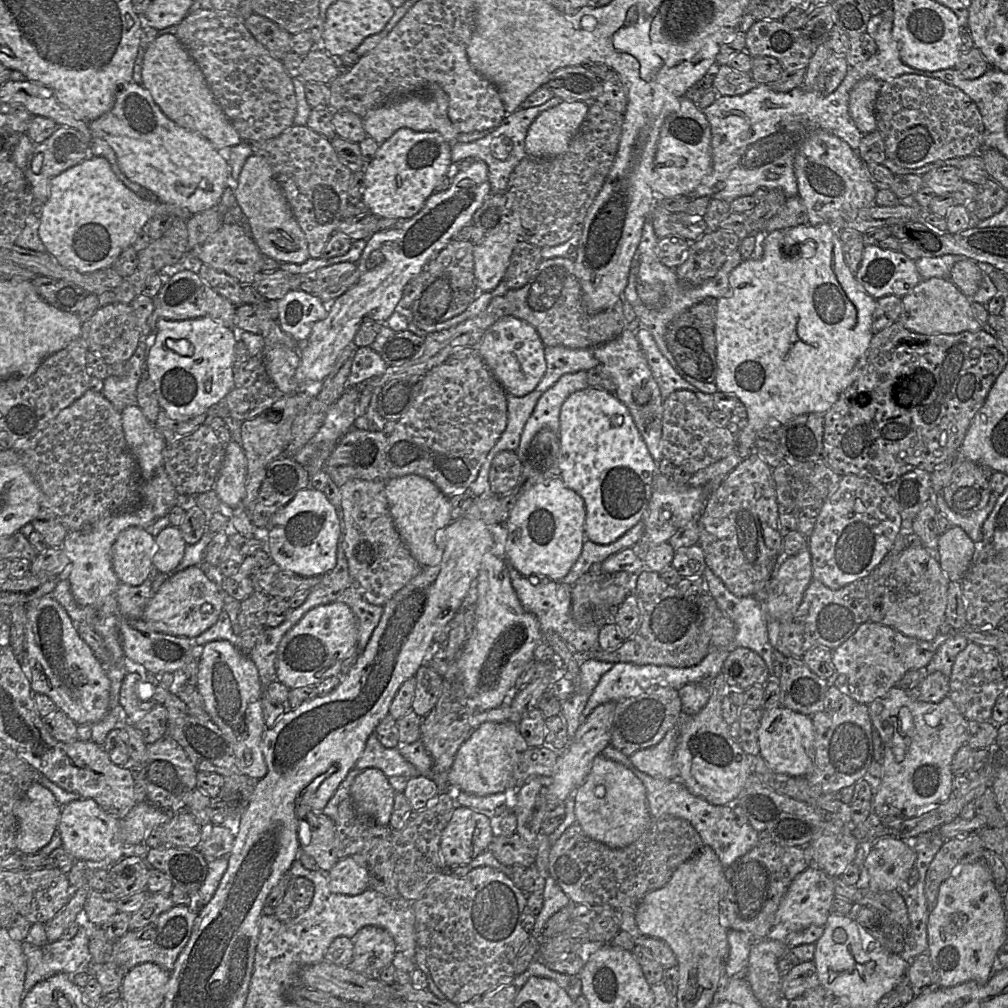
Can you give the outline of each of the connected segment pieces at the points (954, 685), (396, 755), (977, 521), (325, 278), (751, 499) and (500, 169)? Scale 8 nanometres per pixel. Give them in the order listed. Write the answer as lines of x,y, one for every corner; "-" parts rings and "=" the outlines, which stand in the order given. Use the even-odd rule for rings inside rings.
969,642
956,657
949,678
949,688
949,696
968,721
990,721
997,699
1007,692
998,651
=
373,731
367,739
366,746
355,764
362,771
367,768
378,768
387,777
403,776
407,779
420,775
418,770
408,762
398,748
386,748
=
942,492
936,493
933,501
937,509
945,514
953,526
962,528
971,540
979,545
983,541
983,525
995,507
999,497
1000,494
992,492
988,504
983,509
968,516
955,513
946,503
=
340,262
319,268
312,275
314,287
311,294
330,304
356,284
359,271
356,263
=
756,452
742,461
713,491
697,520
698,545
704,552
706,566
719,577
736,596
754,596
771,578
775,567
783,559
783,535
780,531
779,504
772,468
=
553,97
544,104
536,107
519,108
512,114
508,114
500,125
484,138
470,143
454,142
451,146
451,161
458,162
466,158
484,161
488,166
488,179
491,194
504,194
512,171
520,161
527,156
525,139
530,125
542,112
561,104
562,102
563,100
561,98

